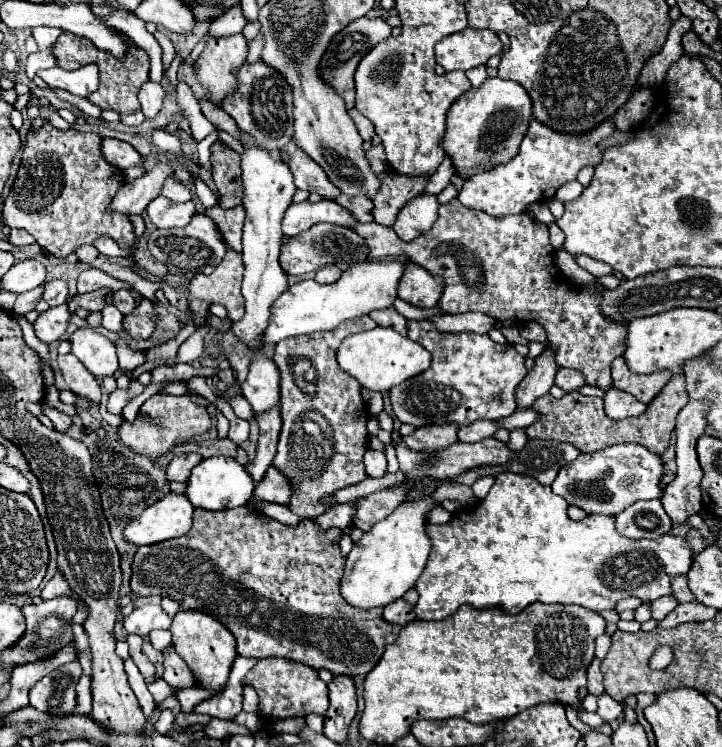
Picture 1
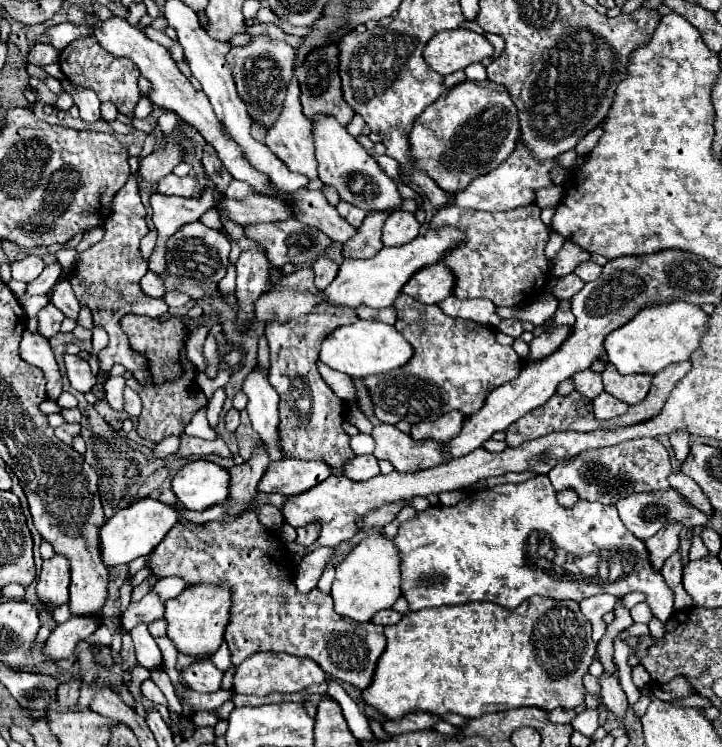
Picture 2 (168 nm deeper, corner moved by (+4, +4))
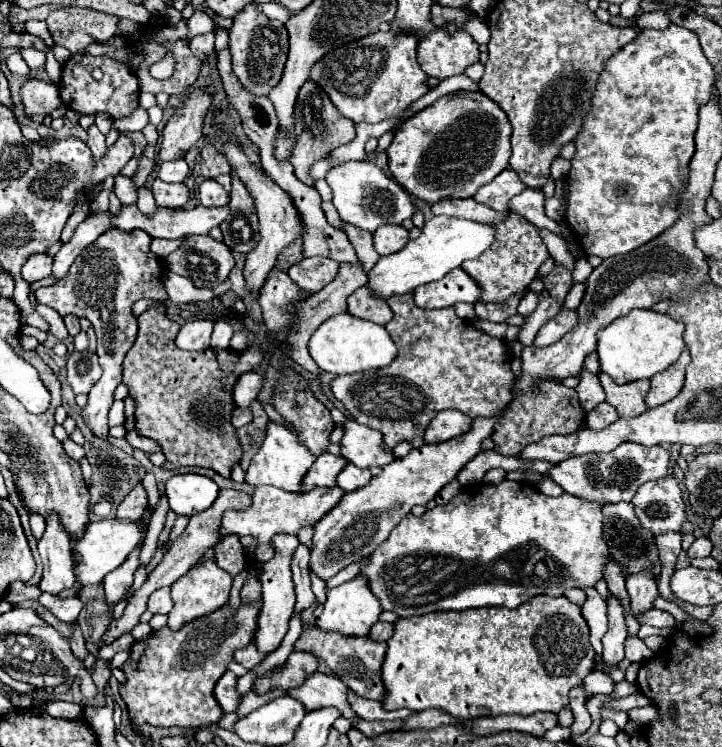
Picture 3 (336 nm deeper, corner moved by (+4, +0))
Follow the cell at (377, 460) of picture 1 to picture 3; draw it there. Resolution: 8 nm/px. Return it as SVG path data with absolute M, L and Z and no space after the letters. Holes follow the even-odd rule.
M347 464L341 470L341 476L337 476L337 486L343 488L345 492L357 490L361 486L365 486L371 480L371 472L369 470L361 470L355 464Z

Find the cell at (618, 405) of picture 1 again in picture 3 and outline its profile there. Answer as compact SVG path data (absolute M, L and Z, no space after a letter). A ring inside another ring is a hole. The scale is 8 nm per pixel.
M601 402L599 406L595 406L595 408L587 414L585 426L587 426L589 430L603 430L603 428L607 428L609 424L613 424L617 418L619 418L617 410L615 410L611 404Z

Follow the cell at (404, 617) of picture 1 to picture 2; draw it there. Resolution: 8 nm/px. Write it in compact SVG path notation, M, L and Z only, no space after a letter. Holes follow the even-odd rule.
M393 608L381 610L381 612L377 612L377 616L373 616L373 622L375 622L375 624L383 624L383 626L397 624L399 620L401 620L401 614L399 614L399 612L395 612Z

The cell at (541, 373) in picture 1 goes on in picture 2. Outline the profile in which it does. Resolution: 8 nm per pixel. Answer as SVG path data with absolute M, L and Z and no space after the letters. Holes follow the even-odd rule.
M559 326L555 330L551 330L551 332L545 332L545 334L537 336L537 338L533 338L533 342L529 344L531 352L529 352L527 360L537 362L537 360L557 352L557 348L567 340L567 336L569 336L569 326Z

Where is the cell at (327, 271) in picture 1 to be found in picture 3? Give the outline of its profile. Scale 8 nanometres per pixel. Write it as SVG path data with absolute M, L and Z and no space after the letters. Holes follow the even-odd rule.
M303 258L301 262L293 264L289 268L289 276L295 280L295 284L301 290L301 298L307 298L315 292L319 292L323 286L327 286L337 276L339 264L331 258Z

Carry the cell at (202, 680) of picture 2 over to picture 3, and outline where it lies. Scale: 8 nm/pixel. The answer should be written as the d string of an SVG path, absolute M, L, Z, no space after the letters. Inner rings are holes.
M227 670L215 686L215 698L225 712L237 712L237 704L241 704L241 696L237 692L237 676Z

